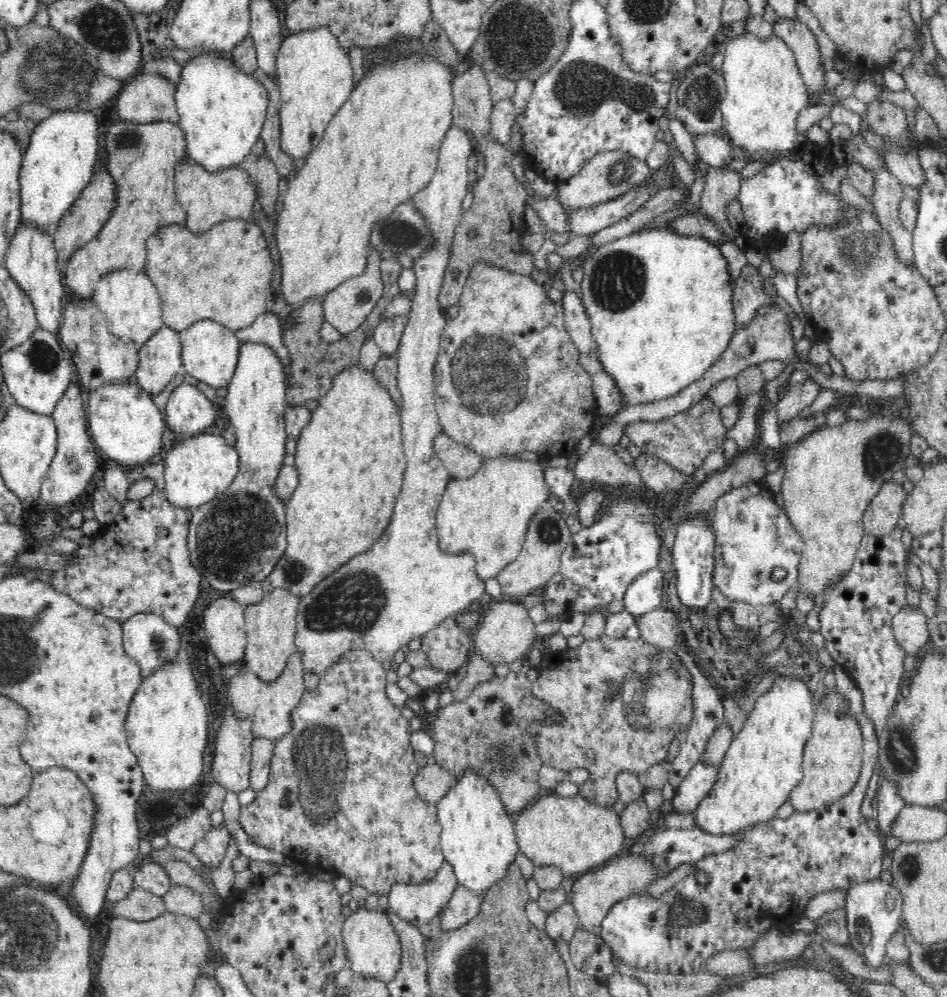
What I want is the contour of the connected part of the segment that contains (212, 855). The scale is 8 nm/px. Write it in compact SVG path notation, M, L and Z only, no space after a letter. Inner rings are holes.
M226 824L212 827L201 839L196 842L193 853L212 870L219 866L228 850L228 840L231 831Z

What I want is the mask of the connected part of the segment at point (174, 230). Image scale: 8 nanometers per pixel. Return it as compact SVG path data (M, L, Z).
M222 219L205 231L192 230L185 223L168 224L146 240L146 248L148 262L145 269L162 300L163 322L180 332L198 318L214 319L231 331L237 331L250 326L268 306L274 261L262 228L251 219Z

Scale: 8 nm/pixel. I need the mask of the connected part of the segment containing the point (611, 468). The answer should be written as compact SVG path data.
M598 443L591 447L588 452L582 452L576 458L576 481L584 480L589 484L599 480L613 487L628 483L633 484L636 490L648 489L638 470L625 464L611 448Z

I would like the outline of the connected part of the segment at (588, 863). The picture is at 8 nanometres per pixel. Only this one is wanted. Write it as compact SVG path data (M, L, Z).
M553 793L538 797L531 806L527 805L514 815L519 850L536 865L554 865L560 868L564 876L576 877L597 868L620 852L627 837L620 815L611 806L612 804L608 802L597 802L597 799L586 798L579 793L575 796L560 796L558 793Z

